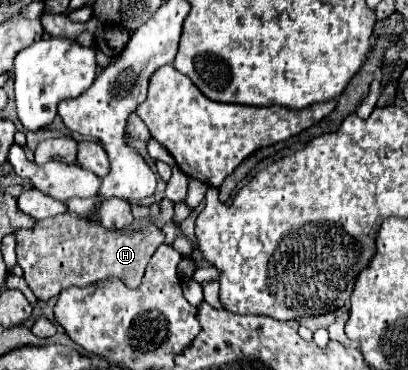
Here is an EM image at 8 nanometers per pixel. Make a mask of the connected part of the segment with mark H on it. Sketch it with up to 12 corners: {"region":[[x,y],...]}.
{"region":[[72,214],[18,238],[38,300],[120,278],[138,288],[164,234]]}

